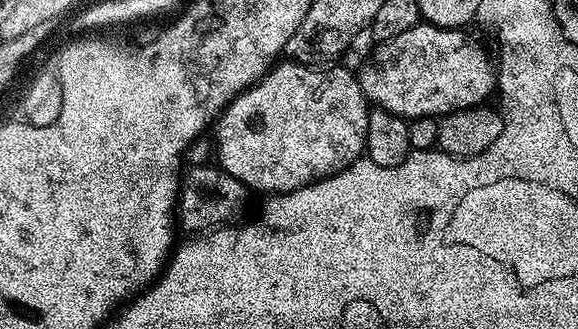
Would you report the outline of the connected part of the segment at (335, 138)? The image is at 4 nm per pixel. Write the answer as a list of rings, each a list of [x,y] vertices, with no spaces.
[[[293,62],[275,63],[274,67],[251,88],[245,88],[239,96],[227,104],[226,109],[218,117],[213,125],[212,133],[218,139],[218,160],[223,172],[232,174],[240,183],[246,185],[247,189],[259,188],[265,194],[277,194],[280,192],[291,192],[297,188],[308,186],[317,180],[323,180],[326,176],[334,176],[342,168],[347,168],[352,161],[359,159],[366,150],[366,131],[368,130],[368,114],[370,108],[366,96],[362,92],[362,87],[357,75],[346,68],[334,68],[338,66],[307,66],[305,64],[295,64]]]

